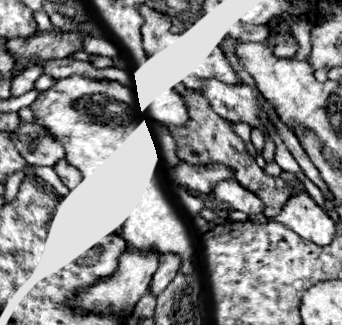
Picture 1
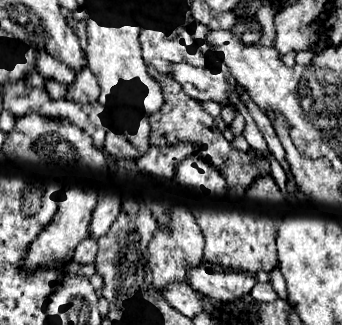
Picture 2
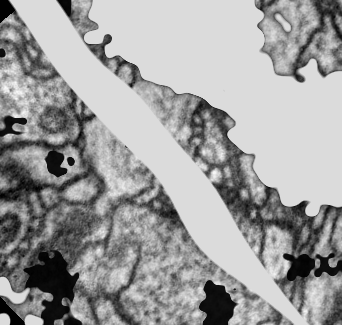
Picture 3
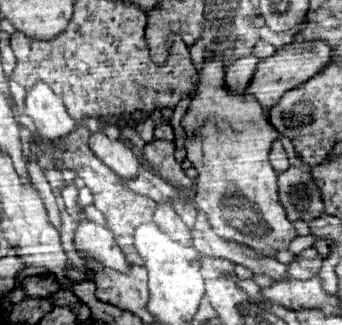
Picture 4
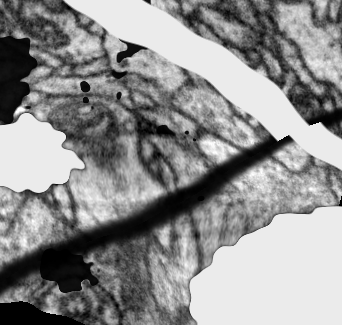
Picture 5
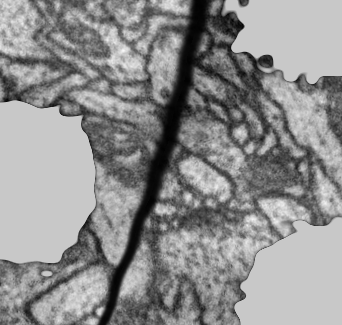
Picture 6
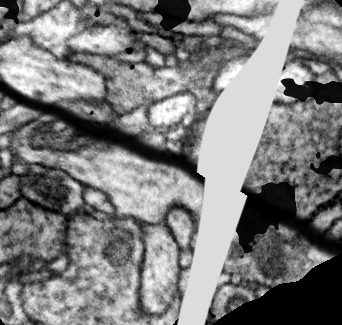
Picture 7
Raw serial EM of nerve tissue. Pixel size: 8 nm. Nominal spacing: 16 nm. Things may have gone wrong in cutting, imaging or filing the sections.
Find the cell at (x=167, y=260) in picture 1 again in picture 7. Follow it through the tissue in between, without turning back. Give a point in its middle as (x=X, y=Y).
(x=180, y=223)

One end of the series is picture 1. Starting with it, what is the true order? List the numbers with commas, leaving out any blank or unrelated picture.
1, 2, 3, 4, 7, 5, 6

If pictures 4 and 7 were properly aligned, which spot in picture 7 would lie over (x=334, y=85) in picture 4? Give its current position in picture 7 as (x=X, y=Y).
(x=120, y=293)

